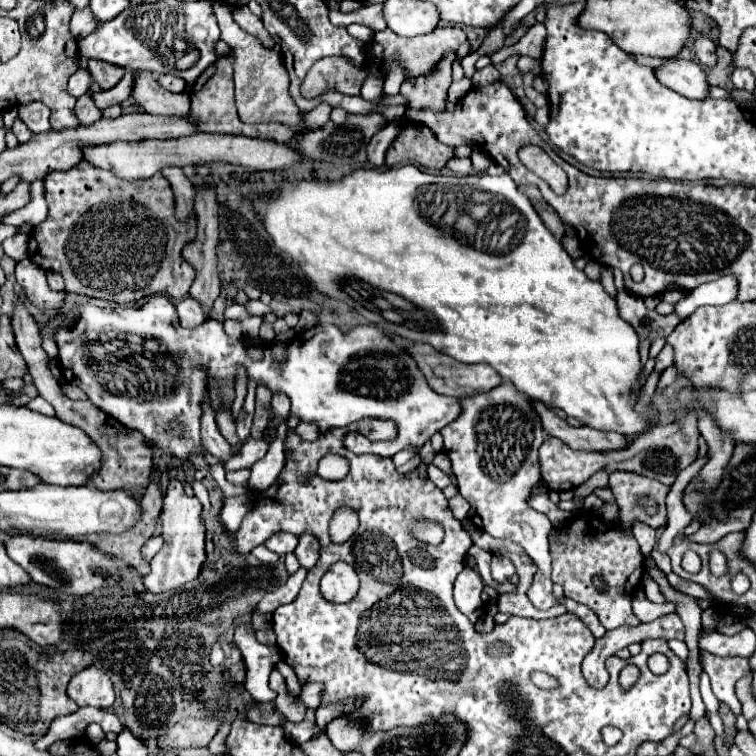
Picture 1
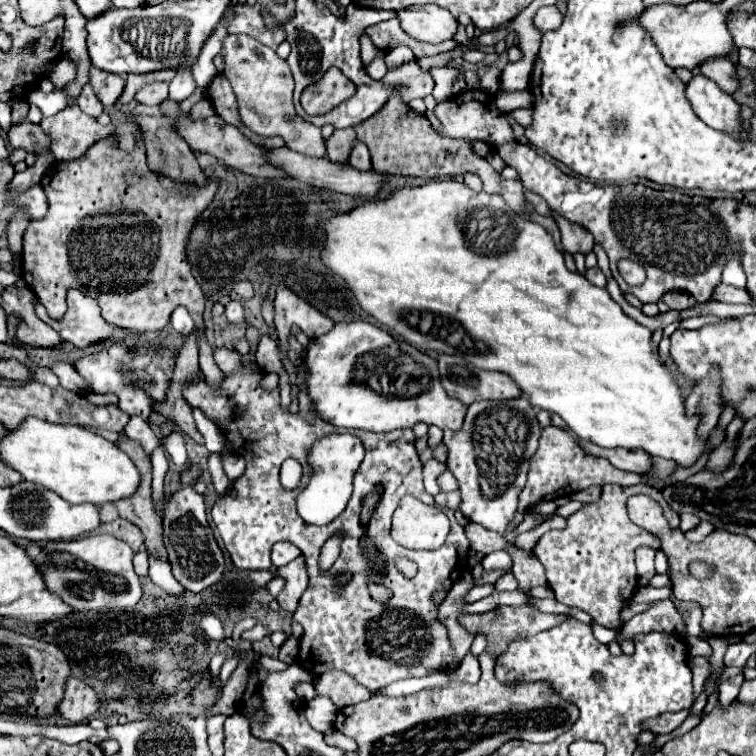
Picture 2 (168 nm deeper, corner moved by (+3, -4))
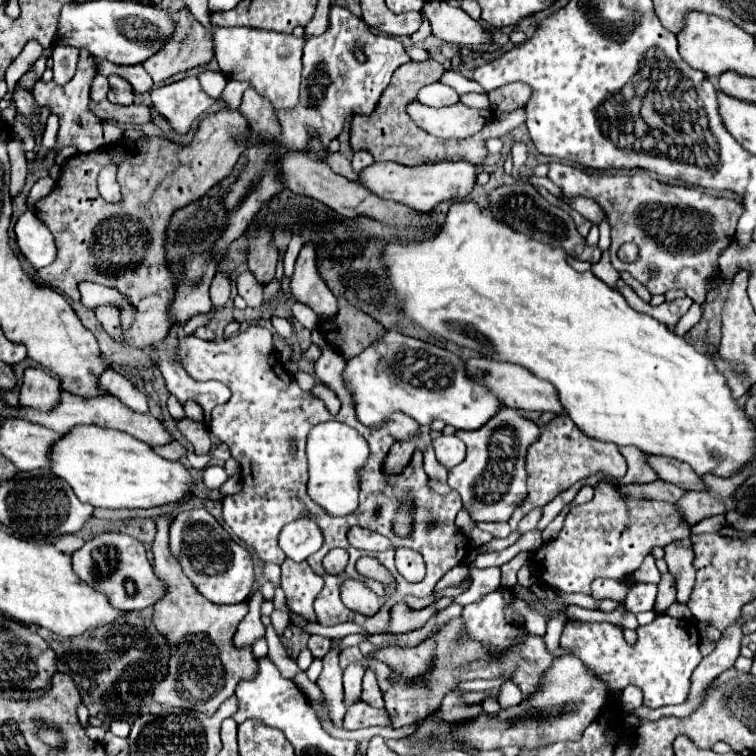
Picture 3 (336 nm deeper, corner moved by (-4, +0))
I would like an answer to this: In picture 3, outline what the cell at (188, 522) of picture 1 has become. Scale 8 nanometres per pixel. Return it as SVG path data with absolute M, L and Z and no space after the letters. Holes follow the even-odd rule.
M205 508L183 510L173 518L169 546L183 566L185 576L207 600L215 604L237 604L249 598L255 580L253 560L243 546L231 540L231 536Z

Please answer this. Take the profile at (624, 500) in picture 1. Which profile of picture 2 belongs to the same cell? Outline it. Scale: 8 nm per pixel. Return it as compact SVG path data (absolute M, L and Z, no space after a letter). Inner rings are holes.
M608 484L602 488L602 496L596 502L584 504L580 510L568 518L566 530L550 530L536 544L534 554L546 570L548 586L554 590L558 602L566 606L580 608L588 612L594 622L616 628L622 624L620 608L632 598L636 590L636 566L634 552L638 546L648 546L660 550L660 538L638 528L626 514L626 500L634 494L646 494L664 508L664 516L672 526L680 524L680 516L672 512L662 492L644 484L618 486Z

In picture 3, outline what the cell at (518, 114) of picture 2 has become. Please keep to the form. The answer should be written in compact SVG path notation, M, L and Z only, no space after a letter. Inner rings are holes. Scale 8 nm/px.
M435 60L401 64L393 74L391 84L383 92L375 112L371 116L353 116L353 122L351 122L351 146L353 146L353 150L363 150L363 148L371 150L375 162L389 162L391 160L391 162L405 164L405 166L417 166L417 164L425 164L425 162L465 160L465 162L475 164L477 168L483 168L485 156L487 156L485 140L490 137L502 137L511 133L513 128L521 126L527 120L525 108L517 108L509 114L495 114L493 120L486 124L479 134L475 134L471 138L465 138L465 140L435 138L413 122L413 118L407 114L407 106L417 100L417 92L421 86L437 82L443 72L445 72L445 68Z

